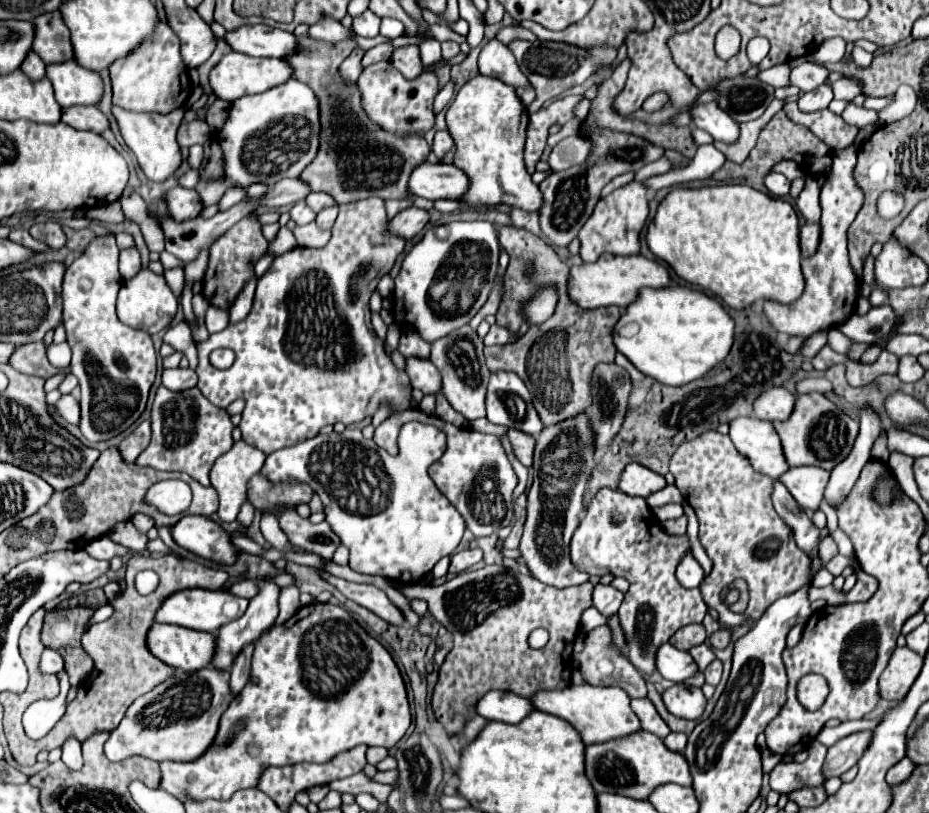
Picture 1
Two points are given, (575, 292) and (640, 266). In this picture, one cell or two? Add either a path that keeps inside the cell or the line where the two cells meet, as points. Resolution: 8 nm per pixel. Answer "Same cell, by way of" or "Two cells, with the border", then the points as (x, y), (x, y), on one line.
Same cell, by way of (618, 287)

